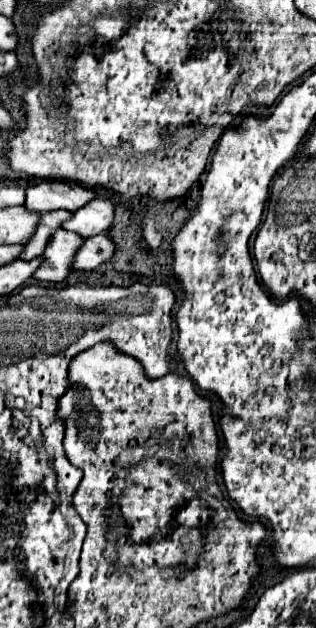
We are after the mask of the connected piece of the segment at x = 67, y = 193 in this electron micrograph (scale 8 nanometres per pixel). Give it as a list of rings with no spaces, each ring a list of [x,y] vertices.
[[[42,180],[26,188],[24,208],[30,212],[50,212],[50,210],[68,210],[76,212],[76,208],[84,206],[94,198],[94,190],[76,184],[74,188],[64,188],[60,180]]]

